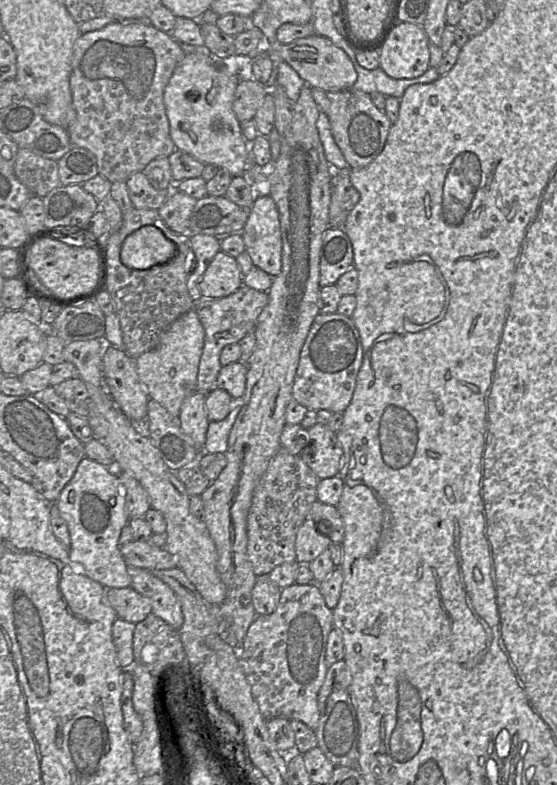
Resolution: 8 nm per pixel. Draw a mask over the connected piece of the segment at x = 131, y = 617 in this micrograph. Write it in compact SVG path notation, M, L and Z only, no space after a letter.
M131 586L106 588L106 601L119 618L132 623L144 620L152 611L151 600Z

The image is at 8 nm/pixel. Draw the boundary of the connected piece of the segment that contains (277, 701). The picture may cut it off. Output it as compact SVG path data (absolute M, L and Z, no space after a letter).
M317 583L293 584L281 591L279 603L270 615L257 615L239 649L241 668L251 686L251 693L266 720L299 720L312 730L318 727L318 694L328 670L325 659L327 640L333 629L333 610L329 609Z

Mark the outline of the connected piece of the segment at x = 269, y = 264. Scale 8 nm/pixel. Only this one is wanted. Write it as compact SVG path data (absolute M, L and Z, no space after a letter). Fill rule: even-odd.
M257 194L241 231L254 266L271 277L282 267L282 237L277 206L269 194Z

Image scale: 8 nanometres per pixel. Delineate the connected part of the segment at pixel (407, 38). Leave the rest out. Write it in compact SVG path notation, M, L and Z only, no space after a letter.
M400 22L379 50L379 67L393 79L412 79L429 66L429 40L419 25Z

